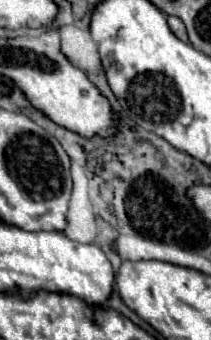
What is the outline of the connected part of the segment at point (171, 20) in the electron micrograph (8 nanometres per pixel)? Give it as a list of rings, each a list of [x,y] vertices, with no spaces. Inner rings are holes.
[[[168,16],[168,26],[170,26],[170,30],[182,40],[182,42],[188,42],[188,36],[186,36],[186,28],[184,28],[184,24],[182,24],[182,20],[178,20],[176,16]]]

